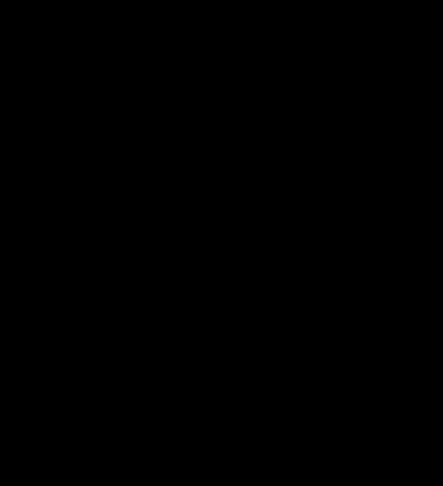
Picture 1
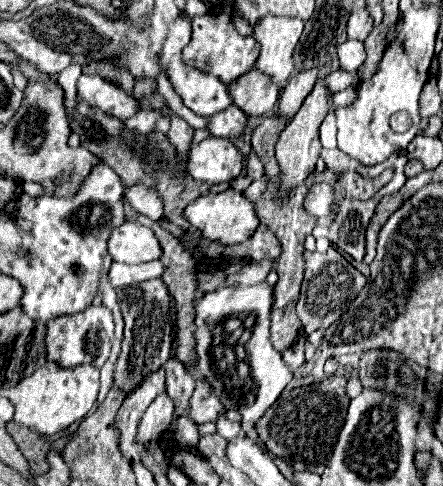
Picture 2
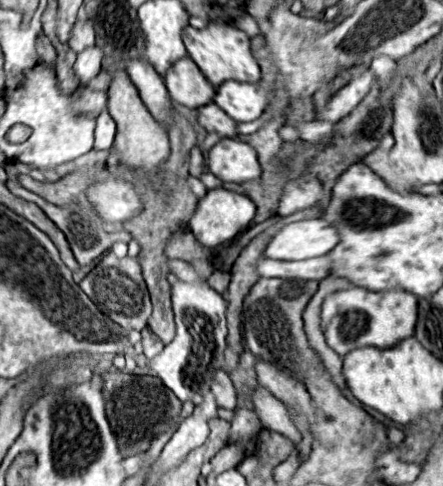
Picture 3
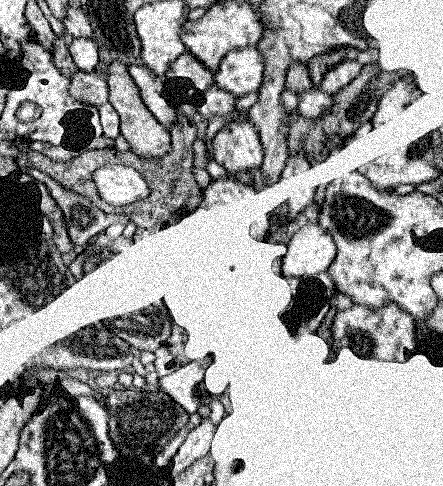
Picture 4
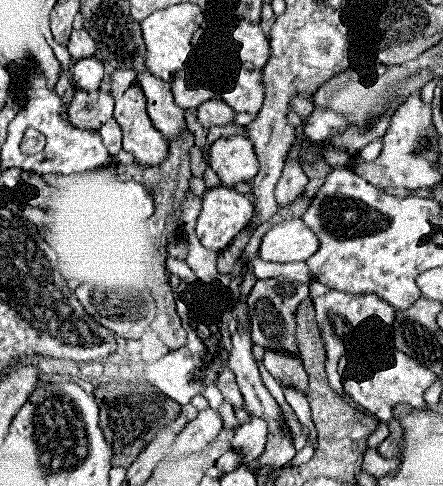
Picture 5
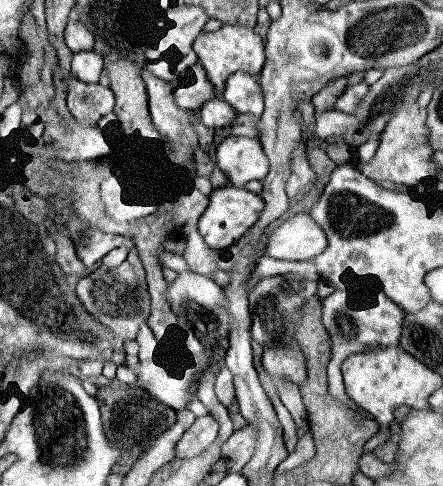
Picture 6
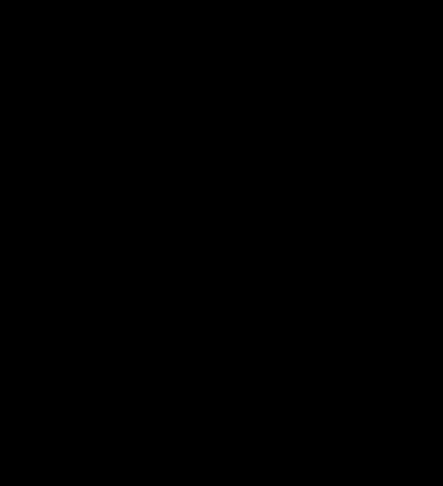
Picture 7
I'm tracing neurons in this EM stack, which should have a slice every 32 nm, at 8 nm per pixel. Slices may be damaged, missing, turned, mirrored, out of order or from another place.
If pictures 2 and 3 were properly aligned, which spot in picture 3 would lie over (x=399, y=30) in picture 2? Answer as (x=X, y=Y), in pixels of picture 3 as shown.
(x=41, y=50)

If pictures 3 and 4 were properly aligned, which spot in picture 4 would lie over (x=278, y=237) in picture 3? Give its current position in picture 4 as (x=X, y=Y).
(x=292, y=248)

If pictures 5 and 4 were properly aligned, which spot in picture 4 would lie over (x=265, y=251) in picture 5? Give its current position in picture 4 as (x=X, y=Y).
(x=285, y=267)

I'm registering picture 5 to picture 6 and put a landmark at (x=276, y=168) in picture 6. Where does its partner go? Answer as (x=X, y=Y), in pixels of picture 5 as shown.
(x=265, y=170)

